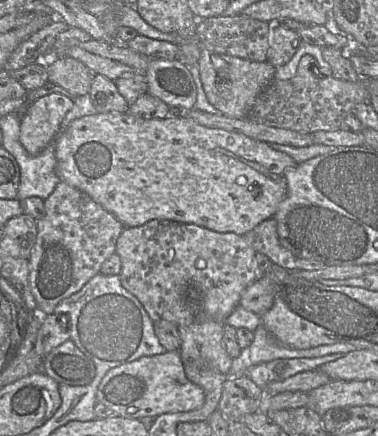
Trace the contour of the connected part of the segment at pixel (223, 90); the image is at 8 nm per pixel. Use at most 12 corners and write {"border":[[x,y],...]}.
{"border":[[202,47],[197,63],[208,101],[246,118],[276,68]]}

